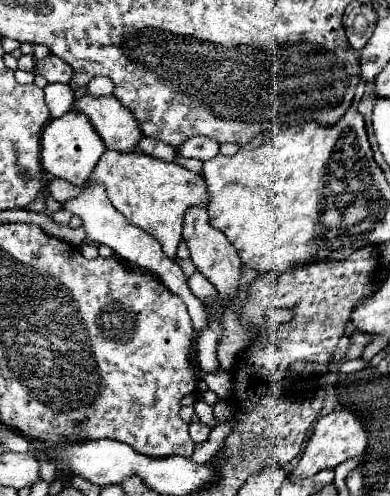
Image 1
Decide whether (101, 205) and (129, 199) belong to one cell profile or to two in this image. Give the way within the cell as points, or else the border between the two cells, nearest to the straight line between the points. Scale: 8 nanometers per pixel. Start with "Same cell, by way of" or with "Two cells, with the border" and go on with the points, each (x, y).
Two cells, with the border (88, 183), (102, 184), (106, 188), (111, 204), (130, 223), (142, 228), (147, 234), (158, 240), (163, 252), (169, 258), (176, 259)

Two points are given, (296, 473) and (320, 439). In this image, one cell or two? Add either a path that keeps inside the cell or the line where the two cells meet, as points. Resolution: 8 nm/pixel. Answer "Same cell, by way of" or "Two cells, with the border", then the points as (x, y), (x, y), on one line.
Same cell, by way of (311, 456)

